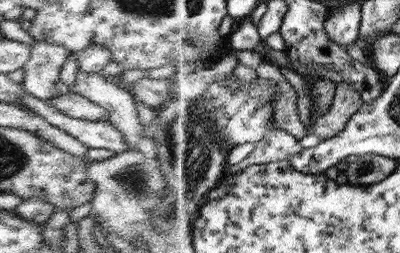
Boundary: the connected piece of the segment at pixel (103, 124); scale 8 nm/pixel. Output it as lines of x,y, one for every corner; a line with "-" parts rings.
29,94
18,99
21,105
28,105
28,110
44,117
54,127
66,131
86,148
103,148
116,154
128,150
124,137
109,121
88,121
69,117
62,111
58,112
52,105
48,105
48,102

